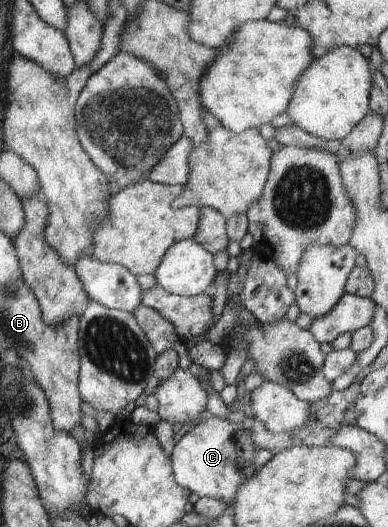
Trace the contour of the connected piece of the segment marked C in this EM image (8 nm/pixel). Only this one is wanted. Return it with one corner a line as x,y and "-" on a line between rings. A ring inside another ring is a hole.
206,415
175,443
170,457
175,482
197,496
225,501
231,508
239,486
256,471
252,462
256,451
250,432
240,423

